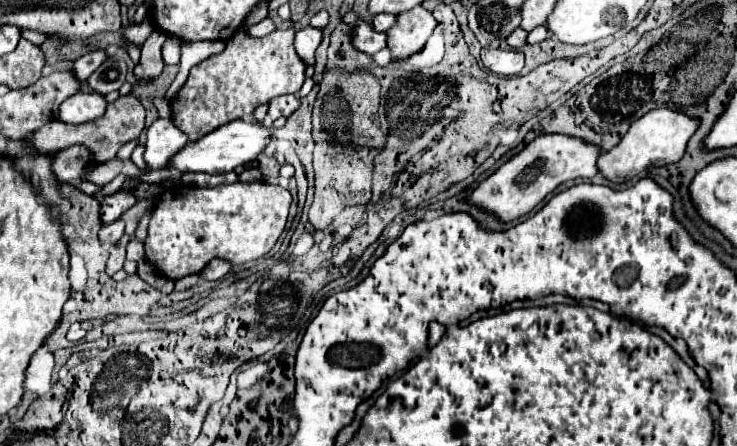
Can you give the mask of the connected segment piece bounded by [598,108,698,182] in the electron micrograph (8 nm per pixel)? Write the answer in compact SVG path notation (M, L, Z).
M670 108L652 110L642 118L634 120L628 132L620 138L618 146L614 146L612 150L604 152L598 158L598 174L610 182L628 182L642 170L648 170L650 166L666 166L678 162L696 128L698 128L698 118L690 118Z

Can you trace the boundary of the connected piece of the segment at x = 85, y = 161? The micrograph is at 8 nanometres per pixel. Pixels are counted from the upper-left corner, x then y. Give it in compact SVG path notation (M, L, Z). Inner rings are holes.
M72 146L52 156L52 172L54 178L60 182L82 180L88 166L90 166L90 152L84 146Z

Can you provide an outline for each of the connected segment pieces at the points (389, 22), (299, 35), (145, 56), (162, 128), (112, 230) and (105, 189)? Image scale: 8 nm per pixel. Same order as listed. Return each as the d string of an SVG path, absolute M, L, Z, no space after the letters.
M376 14L372 20L372 26L376 32L386 32L388 28L394 26L394 16L392 14Z
M306 26L302 30L296 32L296 40L294 40L294 46L296 46L296 52L298 56L310 66L314 64L314 52L316 48L320 46L322 42L322 32L318 28L312 28L312 26Z
M154 30L148 40L142 44L142 52L140 52L140 62L134 66L134 76L138 80L152 80L156 76L162 74L162 34L158 30Z
M158 118L148 128L144 158L152 170L160 170L160 168L166 168L168 160L186 144L188 144L186 134L182 134L182 130L178 130L172 120Z
M116 220L116 222L106 224L106 226L100 228L100 242L112 246L112 244L118 242L118 238L120 238L122 234L124 234L124 222L122 222L122 220Z
M120 174L120 176L116 176L112 182L108 182L106 186L102 186L102 188L100 188L100 192L96 192L96 194L92 194L92 196L94 196L94 198L100 198L100 196L106 196L106 194L116 192L116 190L124 184L124 180L126 180L126 176L122 176L122 174Z

